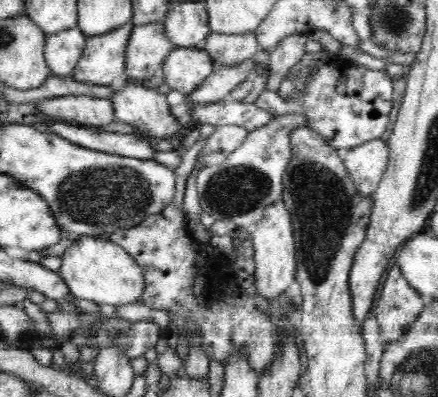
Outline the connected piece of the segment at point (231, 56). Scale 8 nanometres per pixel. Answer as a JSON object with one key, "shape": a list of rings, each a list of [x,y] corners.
{"shape":[[[253,31],[227,35],[211,33],[201,45],[216,66],[231,67],[257,53],[258,38]]]}

